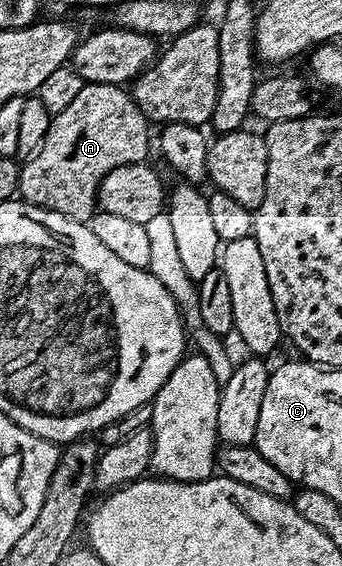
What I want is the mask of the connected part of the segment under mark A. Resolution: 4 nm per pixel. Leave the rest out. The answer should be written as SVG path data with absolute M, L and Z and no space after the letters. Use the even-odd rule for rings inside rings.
M85 83L77 99L65 111L52 116L41 147L20 168L18 196L28 205L40 205L75 221L90 222L97 212L99 184L105 175L117 167L148 160L147 128L148 120L126 88Z

